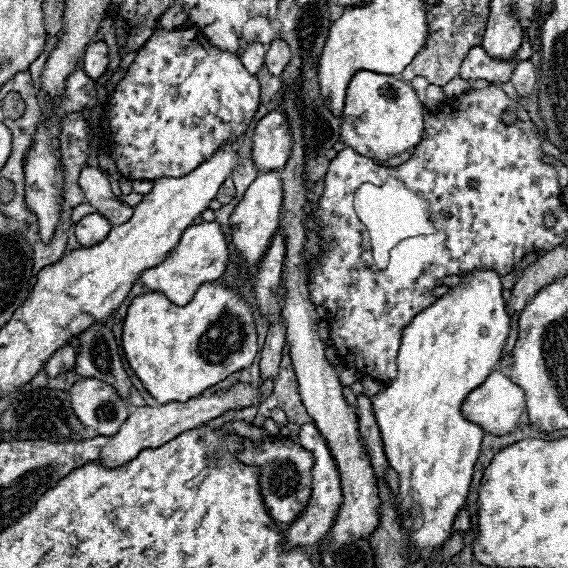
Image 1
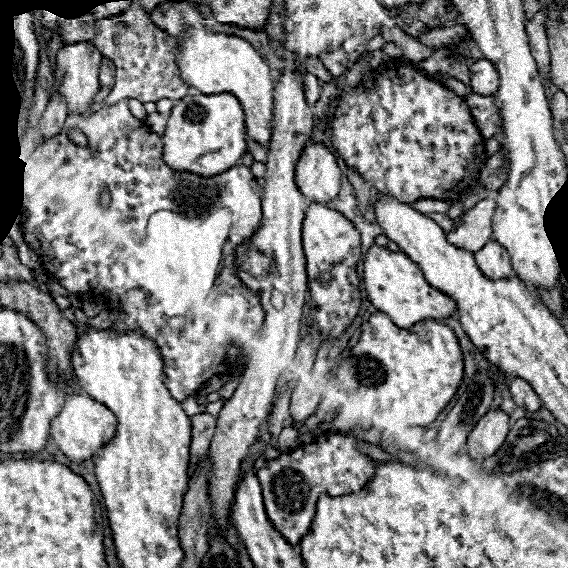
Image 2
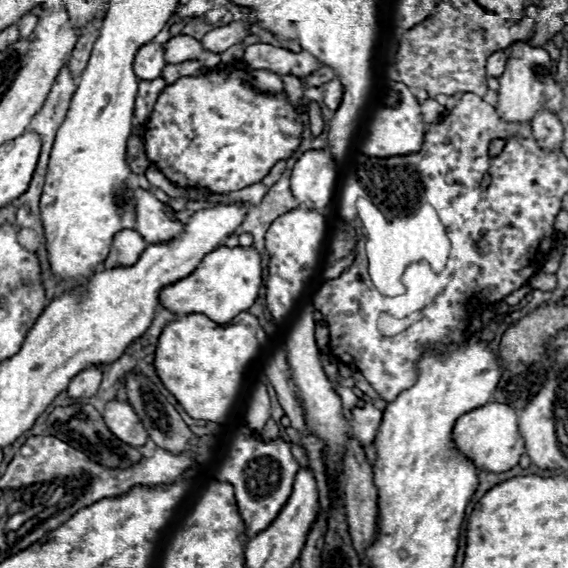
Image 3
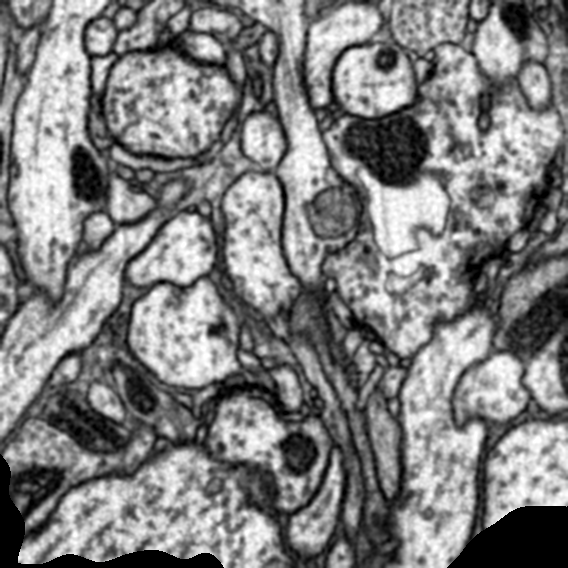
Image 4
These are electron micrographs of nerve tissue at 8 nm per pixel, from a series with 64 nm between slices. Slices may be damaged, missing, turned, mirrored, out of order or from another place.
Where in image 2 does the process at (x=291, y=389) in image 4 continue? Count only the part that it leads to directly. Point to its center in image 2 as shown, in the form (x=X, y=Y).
(x=303, y=403)

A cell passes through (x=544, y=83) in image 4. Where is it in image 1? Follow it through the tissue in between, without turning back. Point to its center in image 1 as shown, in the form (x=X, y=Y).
(x=524, y=79)

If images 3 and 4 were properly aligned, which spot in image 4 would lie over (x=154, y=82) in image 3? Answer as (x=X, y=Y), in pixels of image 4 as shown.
(x=104, y=58)

